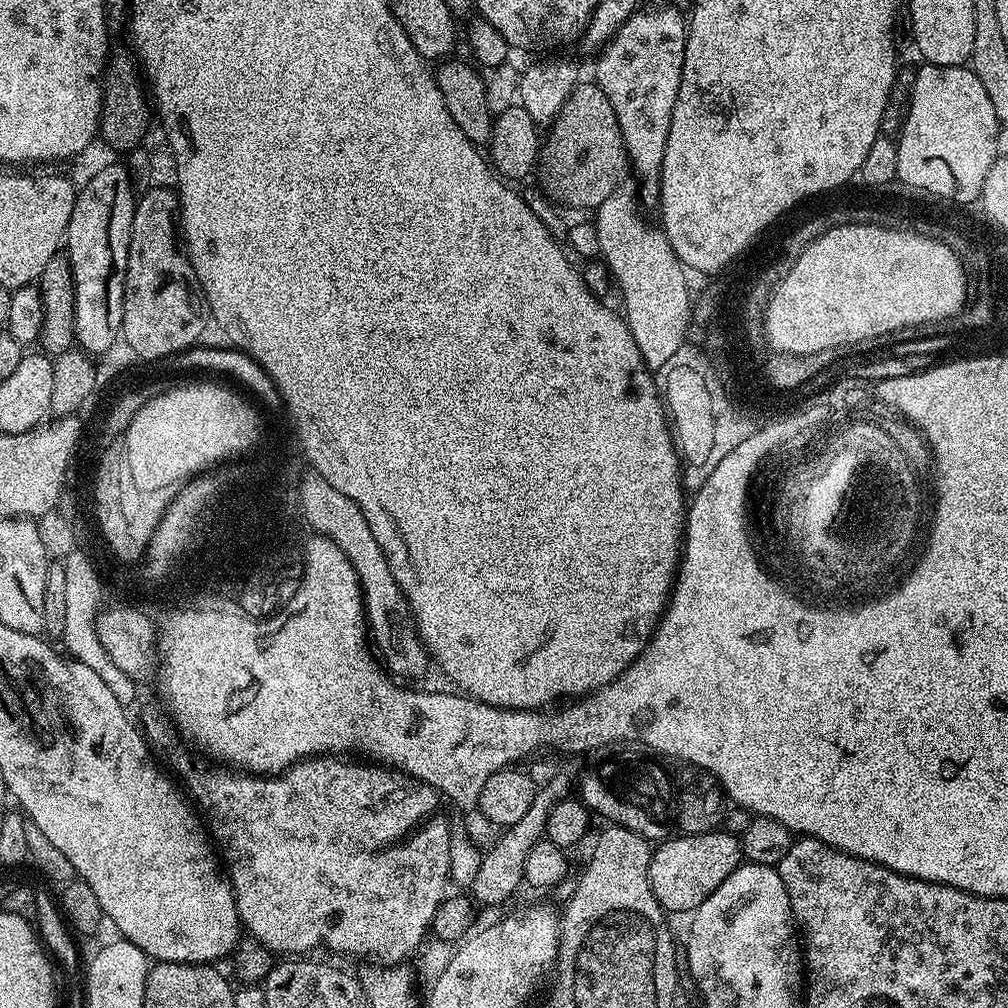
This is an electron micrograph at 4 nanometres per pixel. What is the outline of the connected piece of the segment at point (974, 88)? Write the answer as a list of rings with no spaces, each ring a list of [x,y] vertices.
[[[925,63],[916,68],[916,80],[912,83],[912,101],[908,104],[908,117],[904,123],[904,129],[900,131],[896,149],[898,150],[898,170],[896,171],[899,183],[908,184],[909,189],[926,188],[932,193],[944,196],[956,196],[956,200],[968,200],[968,196],[976,196],[976,188],[980,188],[980,180],[986,180],[990,174],[990,166],[998,159],[996,152],[996,139],[1002,135],[1000,123],[996,120],[994,106],[990,103],[990,97],[986,94],[982,82],[972,73],[971,67],[955,64],[954,66],[938,66],[937,64]]]

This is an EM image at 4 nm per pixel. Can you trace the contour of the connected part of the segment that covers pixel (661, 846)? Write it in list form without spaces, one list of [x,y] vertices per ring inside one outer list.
[[[723,830],[693,836],[680,834],[677,837],[677,840],[668,838],[655,845],[649,862],[650,886],[654,890],[657,904],[665,913],[691,914],[696,911],[698,905],[706,902],[706,898],[710,898],[710,894],[714,894],[714,890],[718,890],[718,886],[722,886],[722,882],[726,882],[726,878],[730,878],[730,874],[734,874],[736,868],[740,867],[740,841]]]

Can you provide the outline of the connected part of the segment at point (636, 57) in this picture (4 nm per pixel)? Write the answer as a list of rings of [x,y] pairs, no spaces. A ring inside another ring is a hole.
[[[641,7],[610,38],[603,48],[599,49],[596,60],[594,82],[610,98],[614,106],[614,118],[622,130],[622,142],[628,151],[628,162],[631,171],[636,171],[638,183],[638,200],[641,205],[655,205],[660,199],[660,171],[662,158],[666,154],[666,138],[670,134],[670,118],[674,114],[674,102],[682,82],[682,66],[686,50],[686,16],[681,9]]]

